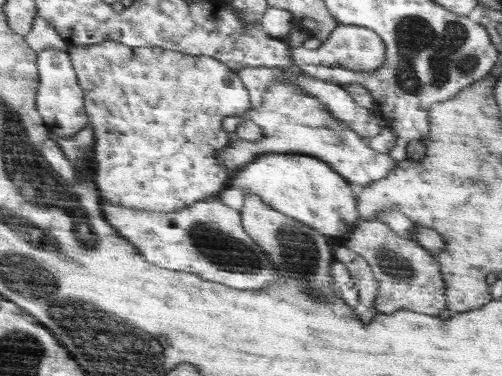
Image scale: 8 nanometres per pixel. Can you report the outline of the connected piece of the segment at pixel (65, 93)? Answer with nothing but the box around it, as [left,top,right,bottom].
[38,49,91,138]

